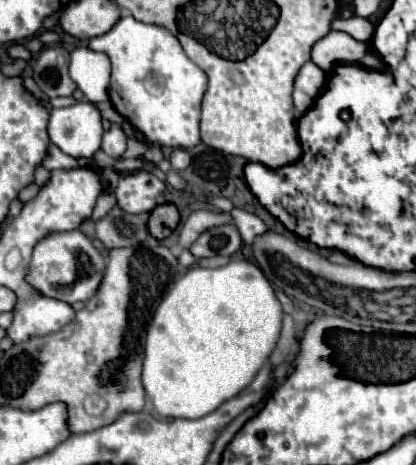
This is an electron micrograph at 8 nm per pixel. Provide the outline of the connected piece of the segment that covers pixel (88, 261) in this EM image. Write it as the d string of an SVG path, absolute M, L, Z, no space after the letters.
M65 231L65 233L49 233L43 241L39 241L33 249L31 265L27 281L43 295L55 297L67 303L87 301L99 289L103 281L105 259L93 247L91 239L87 239L81 231Z

